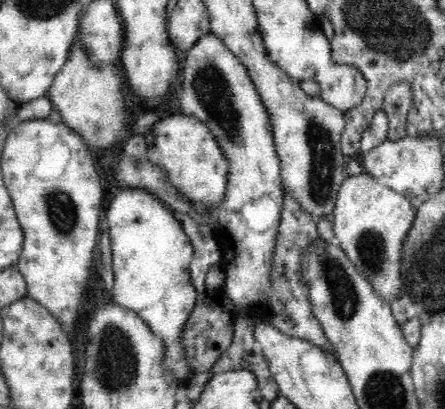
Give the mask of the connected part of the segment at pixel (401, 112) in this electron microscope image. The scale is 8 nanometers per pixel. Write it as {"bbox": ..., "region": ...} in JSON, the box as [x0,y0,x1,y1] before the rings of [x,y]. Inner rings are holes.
{"bbox":[383,80,413,141],"region":[[[404,80],[393,84],[385,94],[383,111],[389,119],[388,139],[397,141],[407,136],[407,117],[412,105],[413,86]]]}

